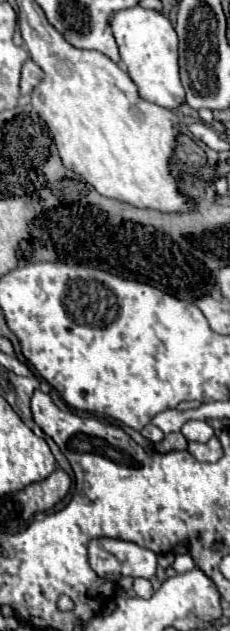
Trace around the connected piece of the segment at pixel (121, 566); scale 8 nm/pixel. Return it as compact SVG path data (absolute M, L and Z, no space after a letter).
M98 537L88 543L88 563L100 575L118 583L122 577L150 579L158 567L158 555L132 541Z

